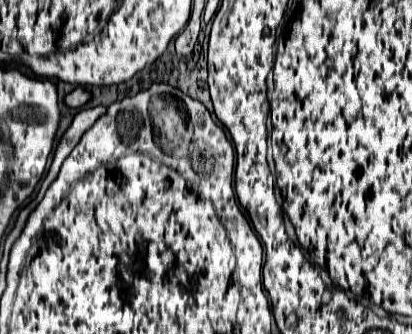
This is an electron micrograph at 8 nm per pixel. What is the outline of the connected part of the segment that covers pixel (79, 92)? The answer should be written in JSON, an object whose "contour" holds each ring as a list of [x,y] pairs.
{"contour":[[[76,87],[72,93],[68,93],[66,95],[66,99],[64,99],[64,103],[68,105],[68,107],[82,107],[84,103],[88,103],[90,101],[90,91],[88,89],[84,89],[84,87]]]}

